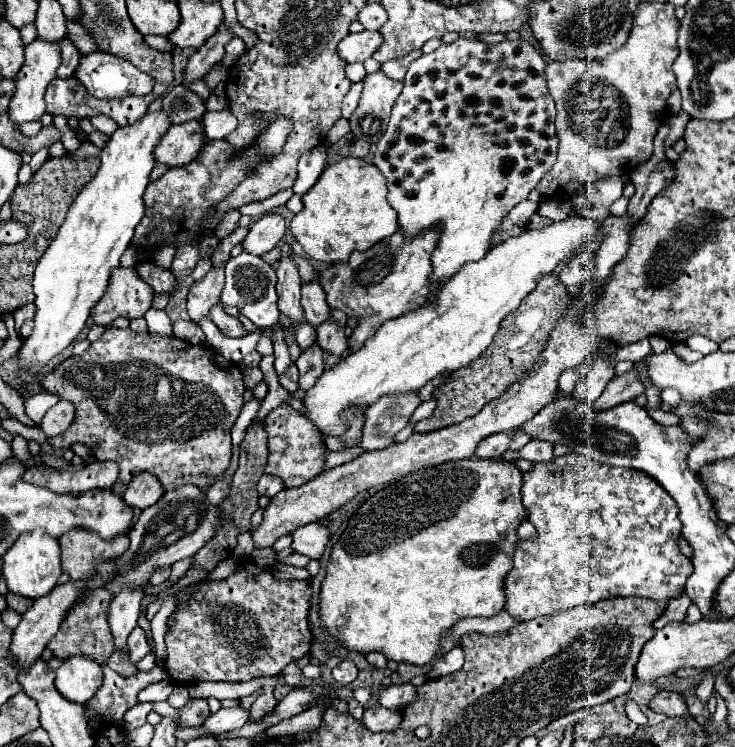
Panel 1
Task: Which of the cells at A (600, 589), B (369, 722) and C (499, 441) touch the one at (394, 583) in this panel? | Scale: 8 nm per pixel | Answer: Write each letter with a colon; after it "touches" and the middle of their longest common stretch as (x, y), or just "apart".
A: touches (507, 573)
B: apart
C: touches (487, 458)

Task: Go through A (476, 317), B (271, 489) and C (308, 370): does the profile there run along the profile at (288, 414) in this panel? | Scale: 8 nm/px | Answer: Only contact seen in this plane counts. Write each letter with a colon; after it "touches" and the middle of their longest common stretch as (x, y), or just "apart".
A: touches (313, 425)
B: touches (279, 476)
C: apart

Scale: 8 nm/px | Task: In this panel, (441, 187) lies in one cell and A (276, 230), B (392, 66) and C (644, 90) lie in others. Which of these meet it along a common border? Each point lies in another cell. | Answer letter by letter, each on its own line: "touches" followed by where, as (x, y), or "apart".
A: apart
B: touches (409, 65)
C: touches (554, 123)

